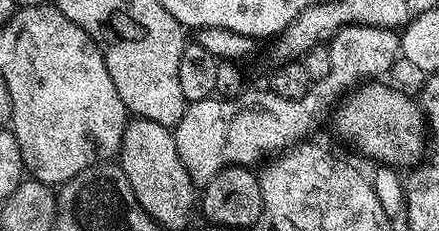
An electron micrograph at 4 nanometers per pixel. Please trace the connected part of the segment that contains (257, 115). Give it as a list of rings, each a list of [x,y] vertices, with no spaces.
[[[350,23],[329,40],[329,46],[333,61],[329,74],[312,83],[309,93],[297,97],[297,101],[285,101],[285,97],[277,97],[270,89],[247,89],[236,99],[212,97],[188,103],[173,134],[177,153],[187,166],[191,182],[206,185],[226,167],[254,168],[266,155],[278,156],[313,136],[344,96],[368,81],[383,77],[395,59],[400,58],[400,32],[389,27]]]

